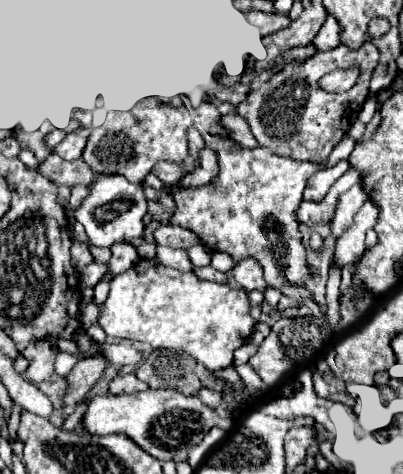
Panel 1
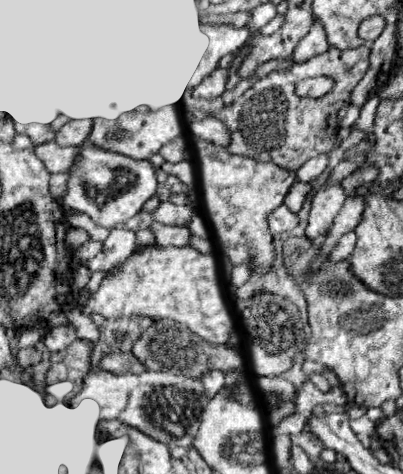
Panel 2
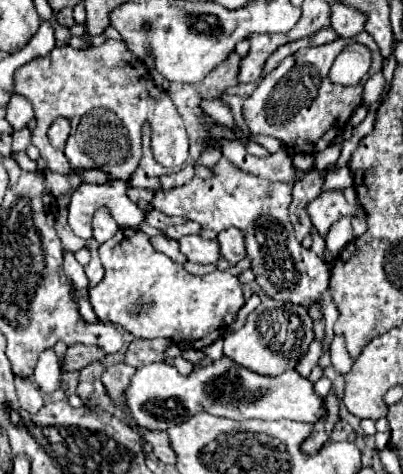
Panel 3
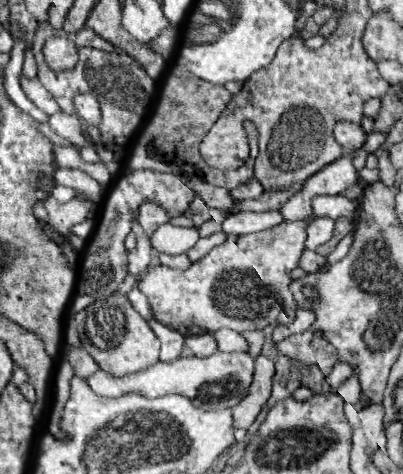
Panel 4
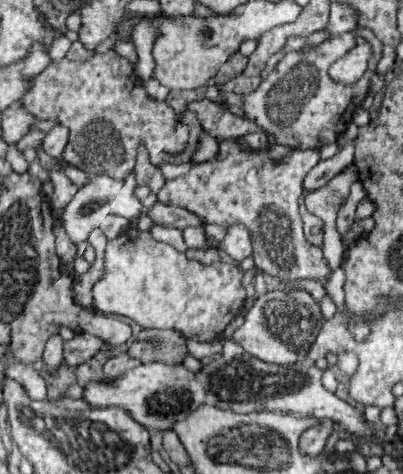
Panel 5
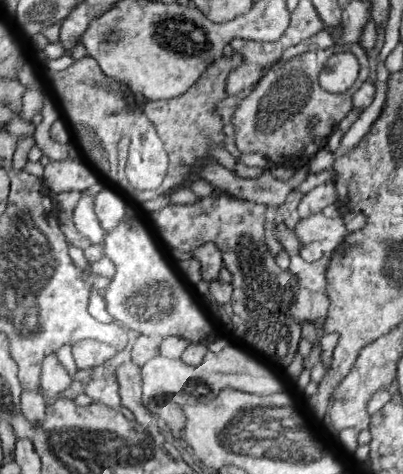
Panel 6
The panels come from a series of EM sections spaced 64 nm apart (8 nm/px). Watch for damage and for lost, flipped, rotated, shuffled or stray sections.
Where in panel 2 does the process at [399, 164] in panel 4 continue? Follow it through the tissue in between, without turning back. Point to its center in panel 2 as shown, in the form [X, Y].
[5, 130]

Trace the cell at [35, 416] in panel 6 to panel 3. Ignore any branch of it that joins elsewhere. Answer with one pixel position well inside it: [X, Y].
[30, 396]

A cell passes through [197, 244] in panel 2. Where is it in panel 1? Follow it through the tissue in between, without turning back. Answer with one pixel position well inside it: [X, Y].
[209, 274]

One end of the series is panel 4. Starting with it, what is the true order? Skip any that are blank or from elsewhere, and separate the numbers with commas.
4, 6, 3, 5, 1, 2

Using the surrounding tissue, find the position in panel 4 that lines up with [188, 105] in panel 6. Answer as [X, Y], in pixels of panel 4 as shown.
[184, 90]

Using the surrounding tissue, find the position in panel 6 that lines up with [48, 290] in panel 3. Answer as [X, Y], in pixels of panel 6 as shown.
[55, 288]

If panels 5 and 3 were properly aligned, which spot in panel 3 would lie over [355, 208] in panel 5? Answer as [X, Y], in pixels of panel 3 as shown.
[350, 215]

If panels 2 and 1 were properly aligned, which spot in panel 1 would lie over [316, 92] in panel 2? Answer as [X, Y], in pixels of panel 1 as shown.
[330, 89]

